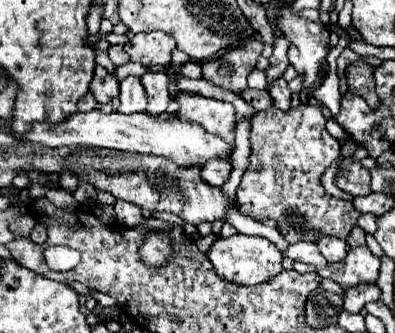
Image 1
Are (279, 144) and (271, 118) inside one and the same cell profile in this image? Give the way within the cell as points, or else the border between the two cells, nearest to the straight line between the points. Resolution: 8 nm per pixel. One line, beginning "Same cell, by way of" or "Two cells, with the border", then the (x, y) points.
Same cell, by way of (266, 134)

